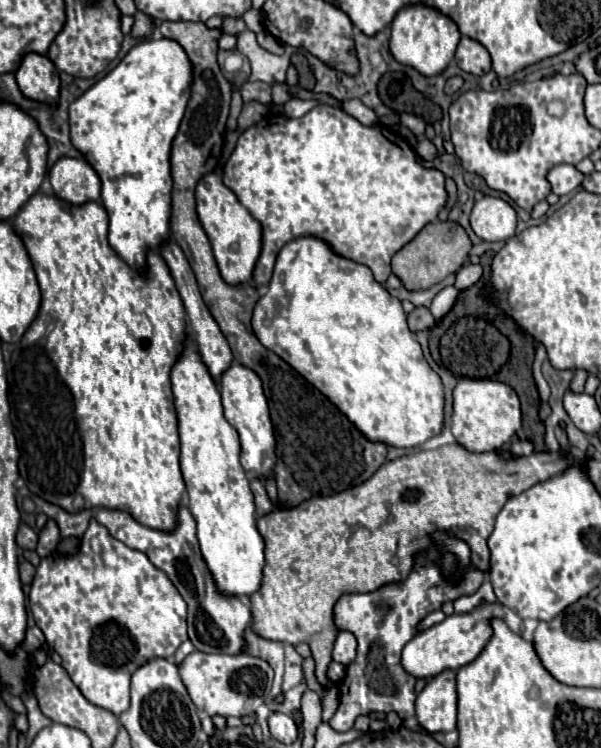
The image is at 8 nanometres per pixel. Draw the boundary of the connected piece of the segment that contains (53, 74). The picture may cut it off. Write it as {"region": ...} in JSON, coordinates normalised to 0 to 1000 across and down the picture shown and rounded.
{"region":[[[45,72],[38,86],[25,96],[28,112],[38,128],[95,144],[98,136],[98,96],[82,78],[65,72]]]}

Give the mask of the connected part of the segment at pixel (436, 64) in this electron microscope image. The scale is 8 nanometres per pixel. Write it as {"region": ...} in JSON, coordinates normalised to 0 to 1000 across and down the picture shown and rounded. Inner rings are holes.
{"region":[[[694,5],[694,8],[677,8],[661,16],[657,27],[651,29],[647,64],[661,83],[674,88],[687,88],[704,102],[727,102],[754,80],[764,53],[767,53],[767,43],[750,24],[737,21],[724,11]]]}

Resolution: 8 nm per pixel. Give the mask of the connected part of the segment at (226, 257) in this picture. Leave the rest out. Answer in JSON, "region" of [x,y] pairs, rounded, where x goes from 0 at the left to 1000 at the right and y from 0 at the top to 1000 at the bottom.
{"region":[[[344,230],[334,235],[324,251],[328,289],[331,297],[348,316],[364,364],[378,380],[414,377],[421,366],[421,356],[434,337],[434,299],[411,283],[411,278],[394,267],[394,262],[368,243],[364,230]]]}

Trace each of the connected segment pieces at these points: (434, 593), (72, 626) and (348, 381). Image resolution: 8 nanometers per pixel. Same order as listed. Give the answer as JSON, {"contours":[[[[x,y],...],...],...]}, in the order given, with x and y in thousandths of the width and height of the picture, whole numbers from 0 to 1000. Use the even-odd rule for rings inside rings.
{"contours":[[[[724,711],[720,714],[720,733],[710,735],[710,741],[697,741],[691,746],[691,759],[687,765],[681,767],[677,775],[664,778],[664,781],[644,781],[624,791],[614,791],[614,794],[574,794],[564,799],[564,805],[557,807],[557,834],[561,840],[567,842],[581,842],[591,848],[597,864],[594,864],[594,880],[577,890],[577,901],[571,906],[571,912],[564,909],[561,914],[561,922],[564,922],[564,947],[557,952],[557,957],[547,963],[551,973],[561,976],[561,979],[577,979],[587,973],[587,965],[594,957],[601,955],[614,955],[614,952],[651,952],[657,949],[671,963],[691,957],[691,906],[687,904],[677,904],[677,898],[671,898],[667,888],[664,888],[664,877],[667,877],[667,869],[671,864],[697,845],[694,842],[694,834],[697,829],[704,829],[704,824],[710,824],[714,818],[720,816],[730,816],[737,805],[744,802],[757,802],[764,799],[767,794],[787,794],[807,767],[784,759],[784,749],[780,749],[780,730],[760,719],[750,719],[744,717],[740,711]],[[730,738],[750,738],[760,743],[760,762],[770,765],[770,775],[760,781],[760,783],[750,783],[740,770],[734,767],[734,759],[727,757],[727,746],[730,746]]],[[[151,695],[121,743],[92,738],[68,749],[52,781],[48,805],[82,866],[101,877],[101,890],[135,928],[151,941],[185,949],[195,957],[215,947],[218,901],[245,882],[285,880],[298,861],[311,856],[311,807],[278,767],[258,759],[238,738],[188,719],[178,706],[158,695]]],[[[507,316],[481,324],[464,337],[448,388],[421,417],[421,444],[441,465],[464,473],[544,529],[614,591],[694,599],[734,580],[740,559],[737,511],[730,500],[717,495],[700,460],[677,439],[667,404],[617,369],[611,356],[557,342],[537,321]]]]}

